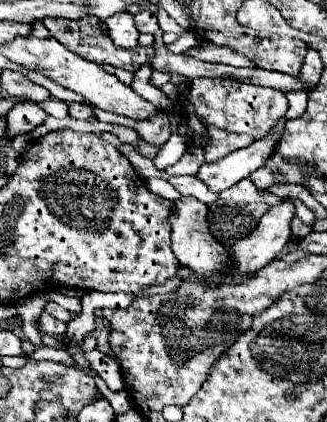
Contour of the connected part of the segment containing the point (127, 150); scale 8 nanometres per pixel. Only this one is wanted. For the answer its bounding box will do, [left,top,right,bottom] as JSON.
[118,144,168,178]

